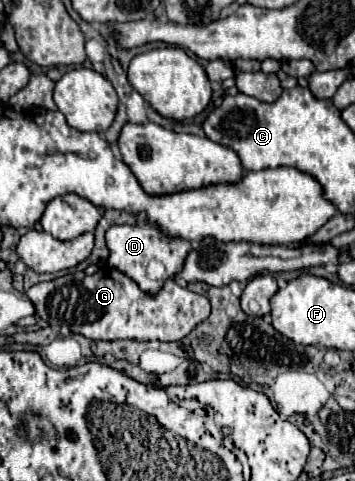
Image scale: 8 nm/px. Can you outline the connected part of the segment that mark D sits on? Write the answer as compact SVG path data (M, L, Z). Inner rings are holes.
M136 223L136 225L116 225L116 227L110 227L110 229L106 231L106 247L108 247L108 251L110 251L110 255L108 255L108 265L114 267L114 269L118 269L118 271L122 271L126 277L130 277L134 283L138 283L138 287L140 287L146 295L152 295L152 297L158 295L158 291L162 289L162 285L164 285L166 279L174 277L174 275L182 269L182 265L184 265L184 261L186 261L186 257L188 257L188 253L190 253L190 243L188 243L188 241L170 239L170 237L162 235L162 233L158 231L158 227L154 227L154 225L150 225L150 223ZM152 259L160 261L160 263L166 267L164 277L158 279L158 281L152 281L152 279L146 277L146 267L148 267L148 263L150 263Z

